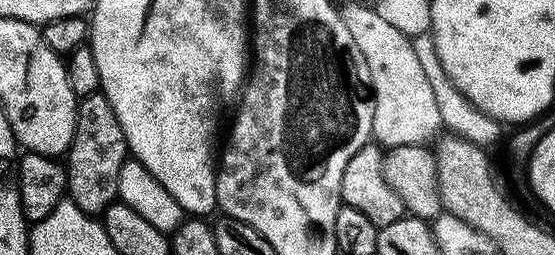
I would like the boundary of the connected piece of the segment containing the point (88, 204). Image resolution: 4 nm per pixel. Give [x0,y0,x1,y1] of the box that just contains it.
[66,92,124,216]

